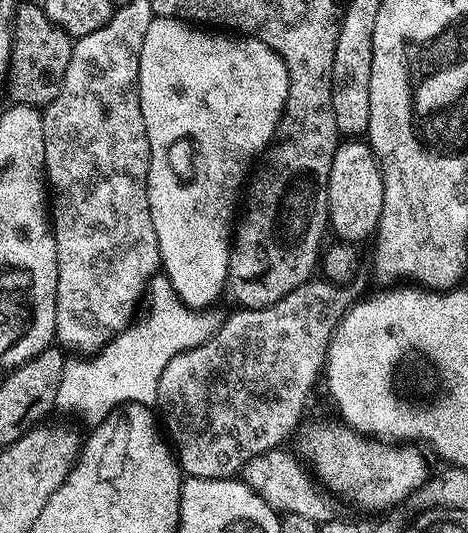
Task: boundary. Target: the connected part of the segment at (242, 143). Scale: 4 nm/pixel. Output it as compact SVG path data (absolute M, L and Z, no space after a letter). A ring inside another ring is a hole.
M156 16L142 41L138 78L142 122L146 122L146 138L150 138L150 220L158 234L162 272L189 308L204 310L228 283L238 201L254 161L271 144L284 113L286 66L277 52L253 36L225 34L174 16Z

